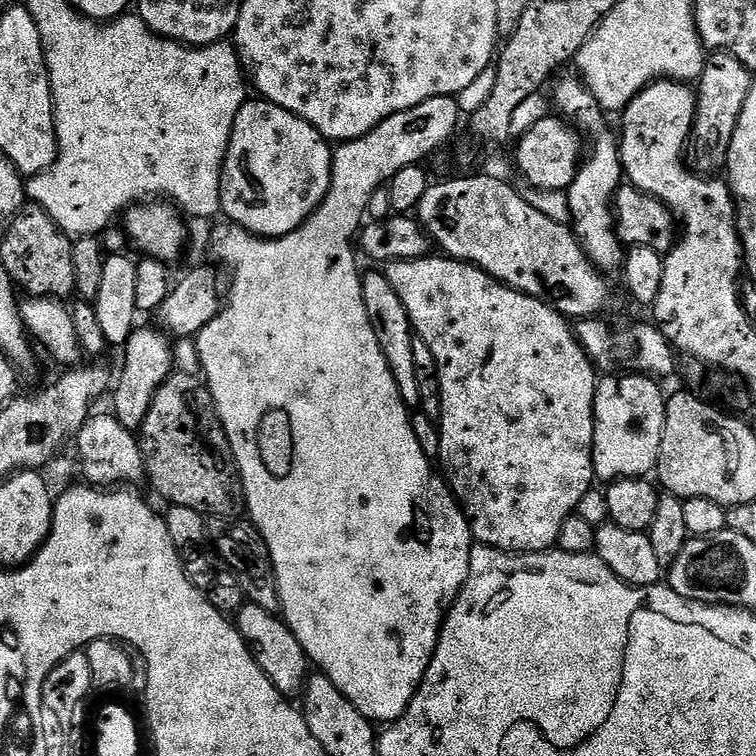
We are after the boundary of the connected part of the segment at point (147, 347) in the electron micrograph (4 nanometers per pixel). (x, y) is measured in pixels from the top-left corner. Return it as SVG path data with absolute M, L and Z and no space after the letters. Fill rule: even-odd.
M135 329L124 345L126 356L122 376L115 383L112 399L114 398L113 415L127 429L139 431L142 422L149 413L150 402L154 394L170 377L174 370L174 346L169 337L159 329Z

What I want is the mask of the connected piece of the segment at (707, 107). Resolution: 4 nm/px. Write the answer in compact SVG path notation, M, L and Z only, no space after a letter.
M712 52L705 59L698 89L695 91L696 121L690 141L690 160L695 171L701 174L720 174L725 171L730 142L734 138L742 106L746 106L746 94L750 94L752 83L754 74L746 66L742 66L742 62L734 58L734 54Z

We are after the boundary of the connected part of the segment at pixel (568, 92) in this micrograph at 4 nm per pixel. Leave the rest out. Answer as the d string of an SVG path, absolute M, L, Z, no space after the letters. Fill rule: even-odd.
M575 75L555 81L556 89L550 95L555 111L569 124L575 126L585 137L592 139L592 149L587 149L574 182L566 189L570 214L570 227L584 245L584 252L592 263L605 274L619 273L624 267L625 245L616 236L614 201L616 191L625 179L624 163L620 160L620 142L617 133L608 125L609 117L598 106L594 94ZM557 108L557 109L556 109ZM608 119L608 120L607 120ZM588 135L588 136L587 136Z

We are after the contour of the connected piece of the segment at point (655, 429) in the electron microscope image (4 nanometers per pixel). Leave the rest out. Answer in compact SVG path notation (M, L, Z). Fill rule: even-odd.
M608 374L596 386L592 471L597 481L635 480L655 469L666 422L666 392L643 374Z

